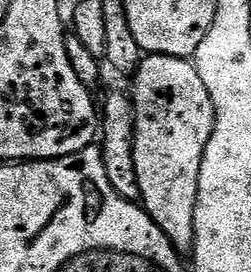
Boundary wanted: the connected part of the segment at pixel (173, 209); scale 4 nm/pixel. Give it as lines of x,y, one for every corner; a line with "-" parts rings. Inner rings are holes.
147,55
134,72
135,88
131,91
133,107
133,146
135,168
139,182
141,206
165,237
180,253
190,252
195,246
195,210
197,189
201,177
201,161
213,130
213,108
203,88
194,62
168,55

